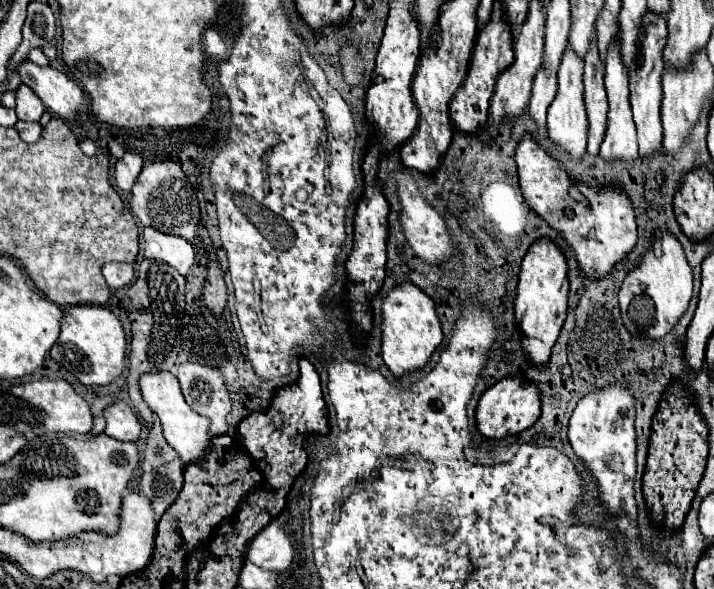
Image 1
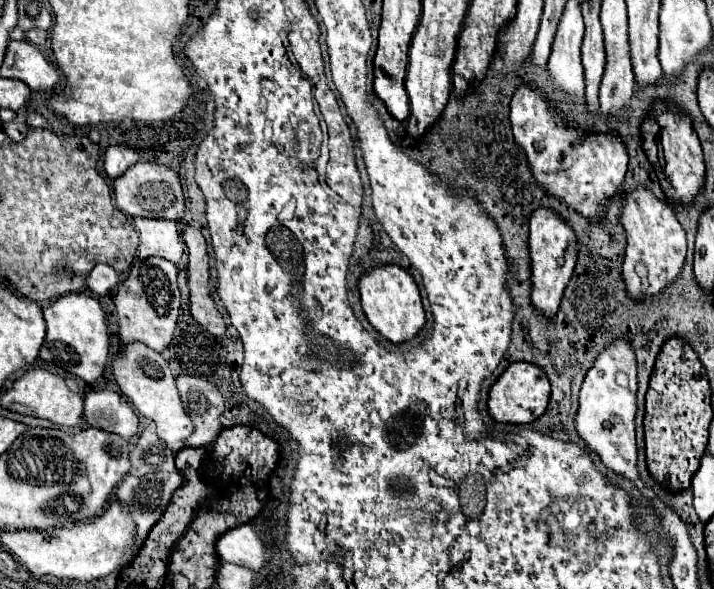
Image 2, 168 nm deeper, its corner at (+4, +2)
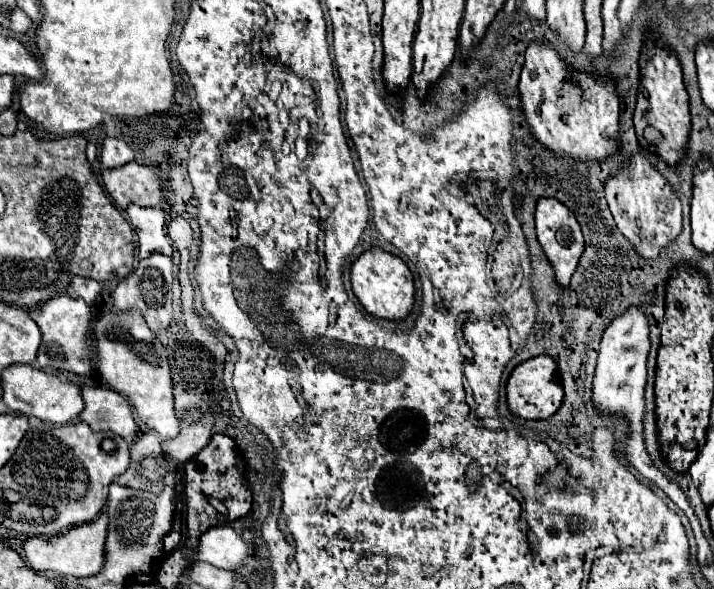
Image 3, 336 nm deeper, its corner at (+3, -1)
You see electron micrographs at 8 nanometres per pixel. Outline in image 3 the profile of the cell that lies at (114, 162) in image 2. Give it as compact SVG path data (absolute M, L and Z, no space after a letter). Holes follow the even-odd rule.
M107 137L103 141L103 147L101 147L101 163L105 167L117 167L117 165L125 165L133 161L133 149L123 141L123 139L113 139L113 137Z

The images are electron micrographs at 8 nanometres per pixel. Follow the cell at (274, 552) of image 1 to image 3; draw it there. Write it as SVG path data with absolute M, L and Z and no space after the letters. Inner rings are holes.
M209 527L195 549L195 559L211 563L221 569L235 571L237 565L247 557L247 543L231 527Z

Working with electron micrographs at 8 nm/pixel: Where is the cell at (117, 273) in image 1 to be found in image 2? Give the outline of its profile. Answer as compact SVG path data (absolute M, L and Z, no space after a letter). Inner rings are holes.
M96 264L94 266L94 270L90 272L90 276L88 276L88 288L94 292L94 294L98 294L98 296L104 296L104 294L108 294L116 284L118 284L118 272L112 268L112 266L108 266L108 264Z

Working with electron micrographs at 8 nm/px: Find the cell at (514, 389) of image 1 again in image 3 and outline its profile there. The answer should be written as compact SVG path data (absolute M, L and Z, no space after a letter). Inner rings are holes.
M537 355L535 359L527 359L517 365L507 383L507 403L511 413L523 419L547 419L551 417L563 403L563 385L557 363L553 363L547 355Z

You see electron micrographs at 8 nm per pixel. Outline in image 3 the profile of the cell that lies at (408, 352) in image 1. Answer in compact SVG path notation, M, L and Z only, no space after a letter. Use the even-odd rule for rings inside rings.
M371 247L369 251L361 253L351 263L349 275L351 275L353 293L357 295L357 299L361 301L361 305L365 307L367 313L371 313L375 317L399 321L411 311L415 287L413 287L413 275L403 259L383 251L379 247Z

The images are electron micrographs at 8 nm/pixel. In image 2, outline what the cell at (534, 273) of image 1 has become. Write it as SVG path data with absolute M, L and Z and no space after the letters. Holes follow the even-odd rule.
M538 208L530 218L530 300L536 310L548 320L552 320L560 308L564 288L576 266L576 236L568 224L562 222L552 210Z

